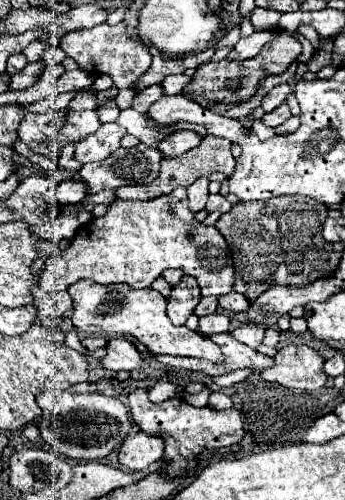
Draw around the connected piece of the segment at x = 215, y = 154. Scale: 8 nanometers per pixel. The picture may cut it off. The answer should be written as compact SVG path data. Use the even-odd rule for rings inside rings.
M203 137L201 145L197 145L195 149L189 149L187 153L183 153L181 157L173 157L173 159L163 159L161 161L161 173L159 177L149 183L149 185L123 185L119 189L115 189L115 199L137 199L137 201L147 201L147 199L155 199L159 195L167 195L173 189L177 189L179 185L189 187L193 181L201 179L201 177L209 177L211 173L223 173L225 177L231 177L235 169L235 159L231 155L231 143L227 139L221 137Z

